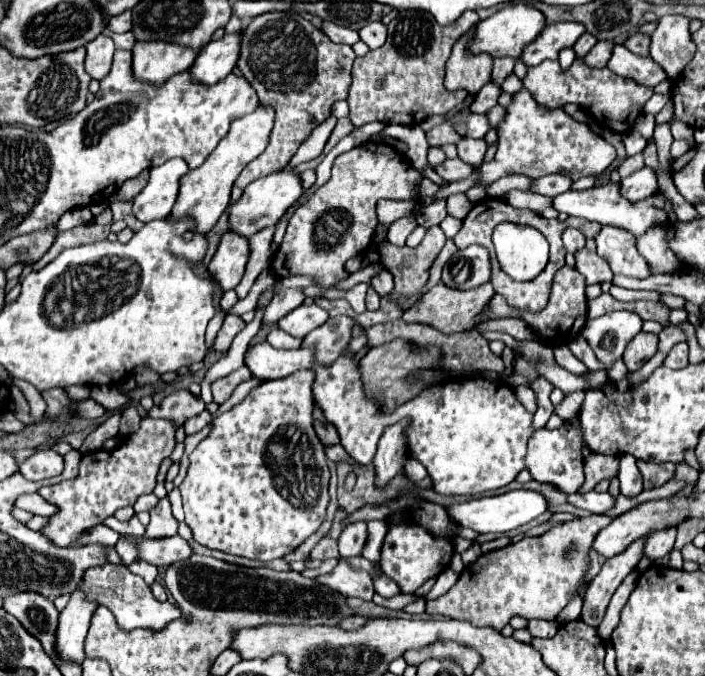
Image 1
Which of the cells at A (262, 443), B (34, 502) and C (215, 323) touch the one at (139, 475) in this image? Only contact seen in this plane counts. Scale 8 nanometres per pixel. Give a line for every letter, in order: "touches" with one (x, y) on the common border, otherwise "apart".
A: apart
B: touches (49, 502)
C: apart

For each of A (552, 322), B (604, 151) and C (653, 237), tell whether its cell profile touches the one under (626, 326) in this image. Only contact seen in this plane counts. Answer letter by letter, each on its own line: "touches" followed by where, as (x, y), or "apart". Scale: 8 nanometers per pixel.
A: touches (583, 327)
B: apart
C: apart

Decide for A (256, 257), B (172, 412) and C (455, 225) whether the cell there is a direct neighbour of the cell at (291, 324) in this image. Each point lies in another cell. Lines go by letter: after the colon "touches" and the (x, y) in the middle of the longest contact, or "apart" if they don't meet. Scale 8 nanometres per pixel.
A: apart
B: apart
C: apart

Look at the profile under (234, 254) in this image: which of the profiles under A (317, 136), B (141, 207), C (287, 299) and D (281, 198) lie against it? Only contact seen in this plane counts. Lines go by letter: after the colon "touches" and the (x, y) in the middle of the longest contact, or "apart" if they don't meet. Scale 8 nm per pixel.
A: apart
B: apart
C: apart
D: touches (238, 234)

